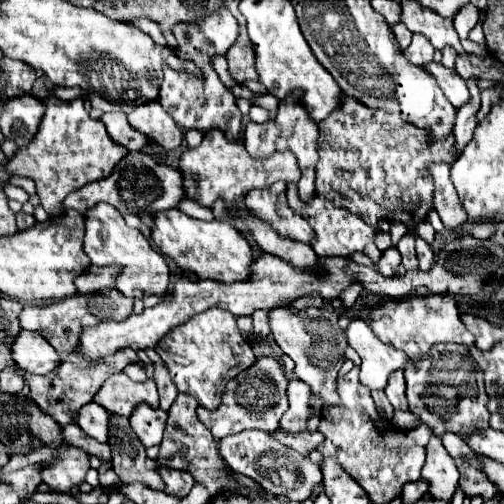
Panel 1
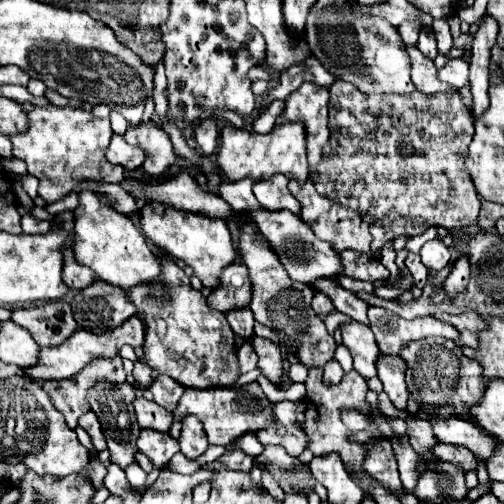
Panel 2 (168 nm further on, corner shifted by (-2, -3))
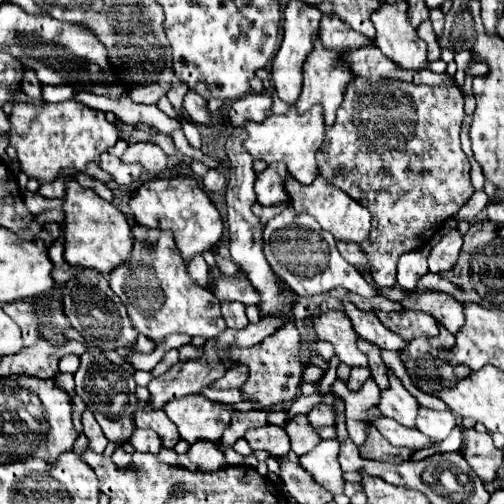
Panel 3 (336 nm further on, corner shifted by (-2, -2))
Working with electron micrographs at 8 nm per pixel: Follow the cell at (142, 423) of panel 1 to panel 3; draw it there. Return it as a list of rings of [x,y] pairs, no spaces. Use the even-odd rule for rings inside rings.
[[[136,429],[130,437],[130,443],[140,453],[158,453],[160,451],[160,439],[156,439],[156,433],[148,429]]]

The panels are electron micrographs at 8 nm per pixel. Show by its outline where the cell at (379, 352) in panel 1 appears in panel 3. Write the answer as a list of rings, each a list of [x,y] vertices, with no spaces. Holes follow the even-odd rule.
[[[326,311],[316,313],[312,327],[316,331],[316,337],[322,341],[332,343],[334,353],[338,359],[350,367],[364,367],[368,365],[366,355],[356,347],[356,331],[352,331],[350,319],[342,311]]]

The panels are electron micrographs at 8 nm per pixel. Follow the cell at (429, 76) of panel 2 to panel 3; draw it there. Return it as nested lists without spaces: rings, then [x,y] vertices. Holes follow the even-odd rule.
[[[372,13],[372,23],[378,31],[376,47],[404,69],[426,67],[426,43],[410,25],[408,13]]]

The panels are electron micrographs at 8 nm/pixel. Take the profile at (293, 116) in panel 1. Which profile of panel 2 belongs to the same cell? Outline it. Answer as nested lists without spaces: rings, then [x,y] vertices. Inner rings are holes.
[[[304,82],[286,98],[284,112],[276,118],[276,126],[284,122],[300,122],[306,132],[306,150],[310,172],[322,158],[322,148],[330,138],[328,132],[328,88]]]

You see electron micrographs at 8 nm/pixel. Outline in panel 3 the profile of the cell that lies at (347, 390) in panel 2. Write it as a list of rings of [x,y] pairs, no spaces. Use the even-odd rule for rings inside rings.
[[[298,415],[294,421],[290,421],[288,427],[286,427],[286,433],[290,435],[292,451],[296,455],[308,453],[320,441],[316,429],[312,429],[312,425],[306,419],[306,415]]]

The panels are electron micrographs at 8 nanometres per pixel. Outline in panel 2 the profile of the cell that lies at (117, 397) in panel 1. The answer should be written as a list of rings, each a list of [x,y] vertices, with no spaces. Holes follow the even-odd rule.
[[[134,398],[132,404],[136,410],[136,418],[138,418],[140,428],[152,428],[158,432],[170,430],[172,414],[166,408],[162,408],[154,400],[146,400],[146,398]]]

